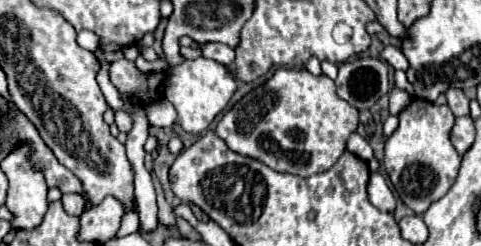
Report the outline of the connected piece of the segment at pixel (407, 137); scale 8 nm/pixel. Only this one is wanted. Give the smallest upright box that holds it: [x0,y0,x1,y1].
[385,98,461,214]

